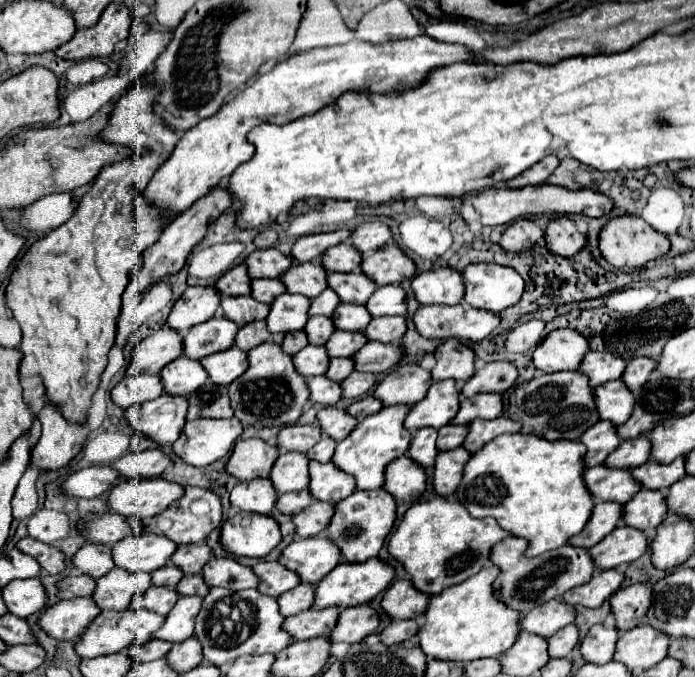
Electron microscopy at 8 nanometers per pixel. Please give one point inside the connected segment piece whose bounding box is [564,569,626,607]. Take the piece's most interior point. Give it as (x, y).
(601, 587)

